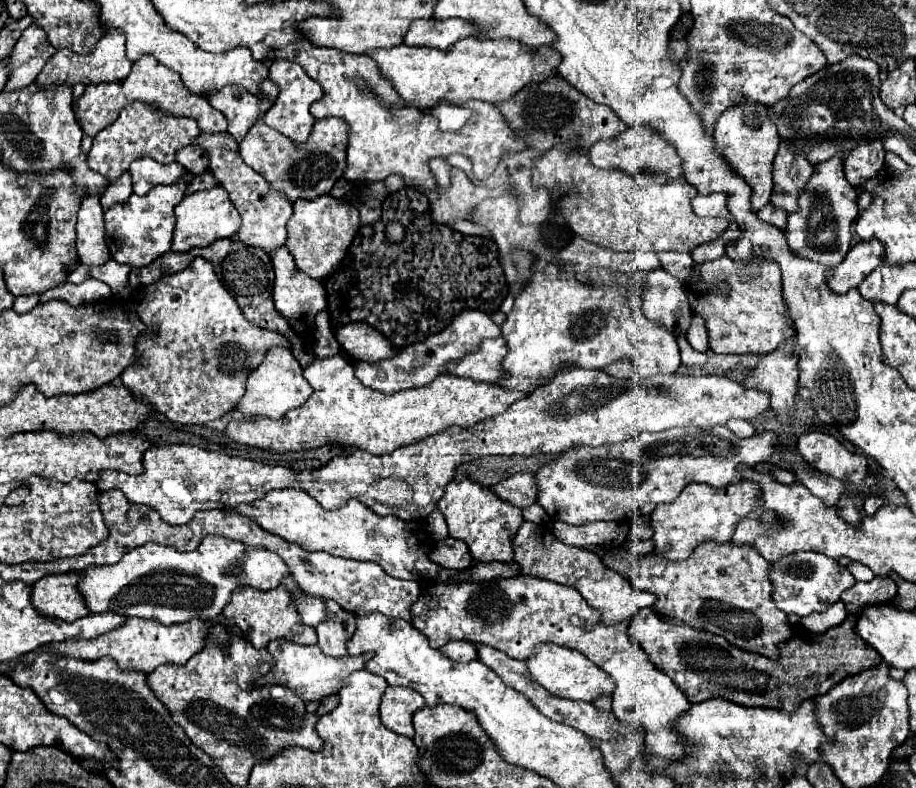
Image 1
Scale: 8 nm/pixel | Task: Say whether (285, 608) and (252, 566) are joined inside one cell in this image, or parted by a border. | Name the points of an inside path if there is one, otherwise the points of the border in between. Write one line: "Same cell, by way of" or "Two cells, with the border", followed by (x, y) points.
Two cells, with the border (222, 614), (223, 609), (230, 603), (233, 591), (237, 587), (249, 586), (262, 592), (270, 591), (271, 589), (276, 589), (286, 578), (291, 576)

